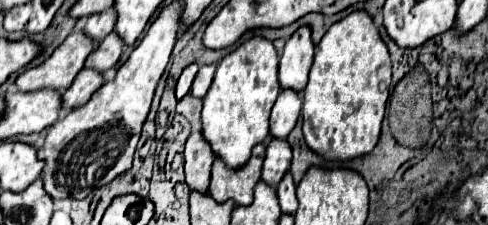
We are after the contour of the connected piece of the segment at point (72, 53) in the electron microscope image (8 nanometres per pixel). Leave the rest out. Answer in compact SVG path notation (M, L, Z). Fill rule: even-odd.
M84 32L70 34L56 50L54 54L44 60L36 68L24 70L16 78L16 86L22 92L30 90L42 90L42 88L52 88L52 90L66 90L74 82L76 74L84 68L86 58L98 48L98 42L94 42L90 36Z

